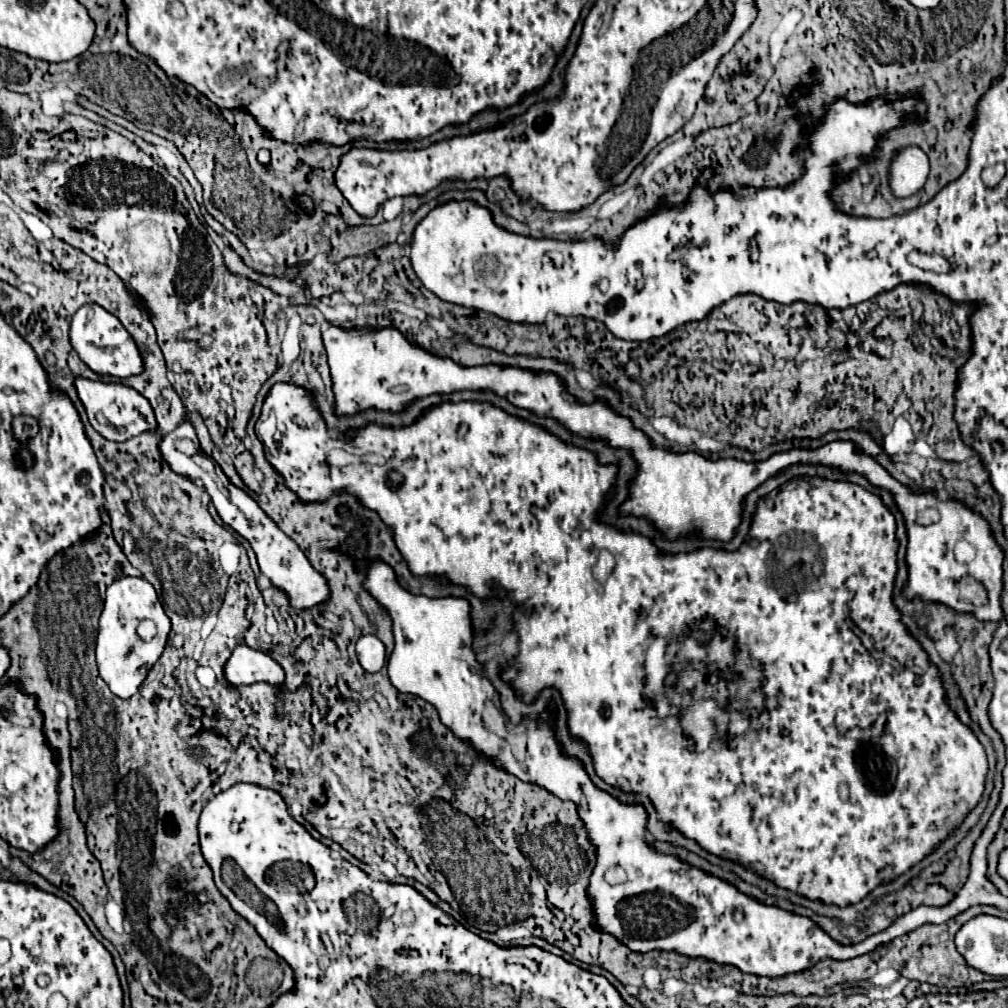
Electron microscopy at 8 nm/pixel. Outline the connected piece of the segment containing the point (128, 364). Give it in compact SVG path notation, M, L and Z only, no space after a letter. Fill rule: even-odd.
M99 305L93 307L81 307L71 321L71 345L79 353L81 361L91 367L99 375L113 375L113 377L129 377L143 371L143 359L139 355L139 349L135 347L133 337L127 333L127 329L121 325L121 321L105 311Z

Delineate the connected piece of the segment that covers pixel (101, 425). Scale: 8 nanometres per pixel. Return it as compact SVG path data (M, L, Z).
M75 379L79 397L87 409L91 425L109 441L127 441L143 431L157 431L157 421L151 403L133 387L123 383L103 383L89 379Z

